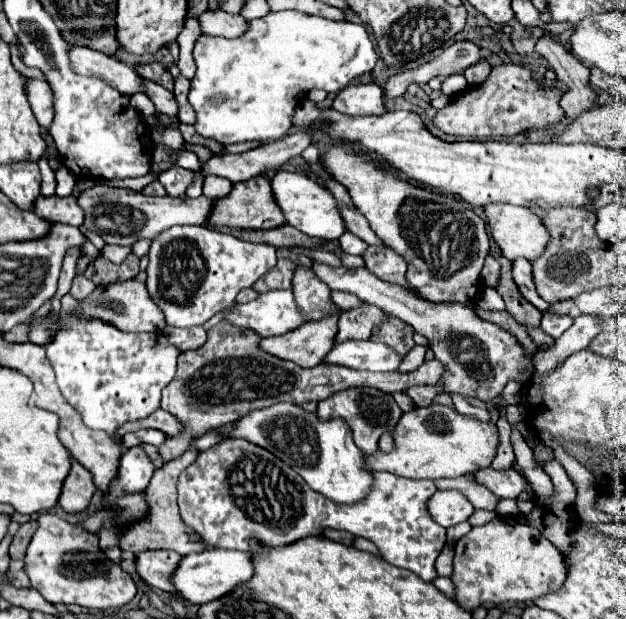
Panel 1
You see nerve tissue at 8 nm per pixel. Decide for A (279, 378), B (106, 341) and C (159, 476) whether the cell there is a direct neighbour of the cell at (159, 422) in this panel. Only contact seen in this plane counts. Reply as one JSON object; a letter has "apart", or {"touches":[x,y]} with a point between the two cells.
{"A":{"touches":[175,418]},"B":{"touches":[134,420]},"C":"apart"}

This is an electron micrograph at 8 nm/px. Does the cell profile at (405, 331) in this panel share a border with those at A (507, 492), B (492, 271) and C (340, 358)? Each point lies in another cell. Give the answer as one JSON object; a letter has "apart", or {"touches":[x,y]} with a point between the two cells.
{"A":"apart","B":"apart","C":{"touches":[387,346]}}

